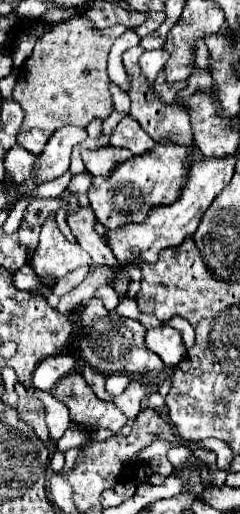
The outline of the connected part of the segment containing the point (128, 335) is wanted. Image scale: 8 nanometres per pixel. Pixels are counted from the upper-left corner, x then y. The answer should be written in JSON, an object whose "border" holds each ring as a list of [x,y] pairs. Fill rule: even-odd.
{"border":[[[93,297],[81,311],[79,347],[85,361],[103,373],[127,373],[137,375],[149,369],[161,369],[163,361],[145,347],[145,327],[139,321],[123,319],[117,313],[109,313],[101,299]]]}

